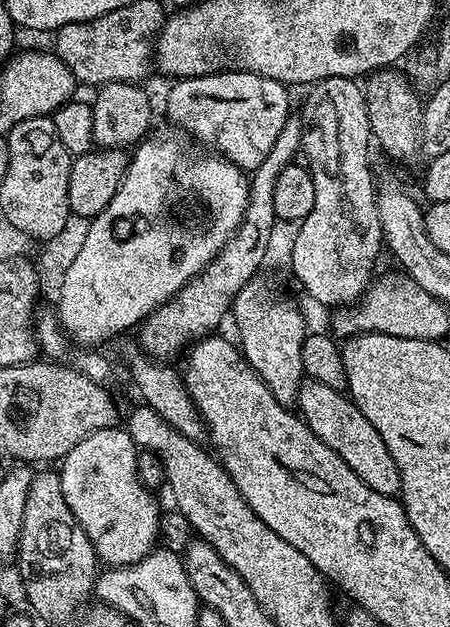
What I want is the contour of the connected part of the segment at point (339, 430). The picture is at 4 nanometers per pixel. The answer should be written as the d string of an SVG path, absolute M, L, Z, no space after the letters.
M306 378L303 379L298 391L296 408L312 430L312 434L316 434L328 447L336 450L336 454L340 454L340 458L344 458L344 462L348 462L352 471L364 483L372 486L372 490L393 497L401 493L402 475L396 464L396 458L392 458L376 426L372 426L372 422L364 418L364 414L354 405L349 395L332 390L332 386L319 380Z

